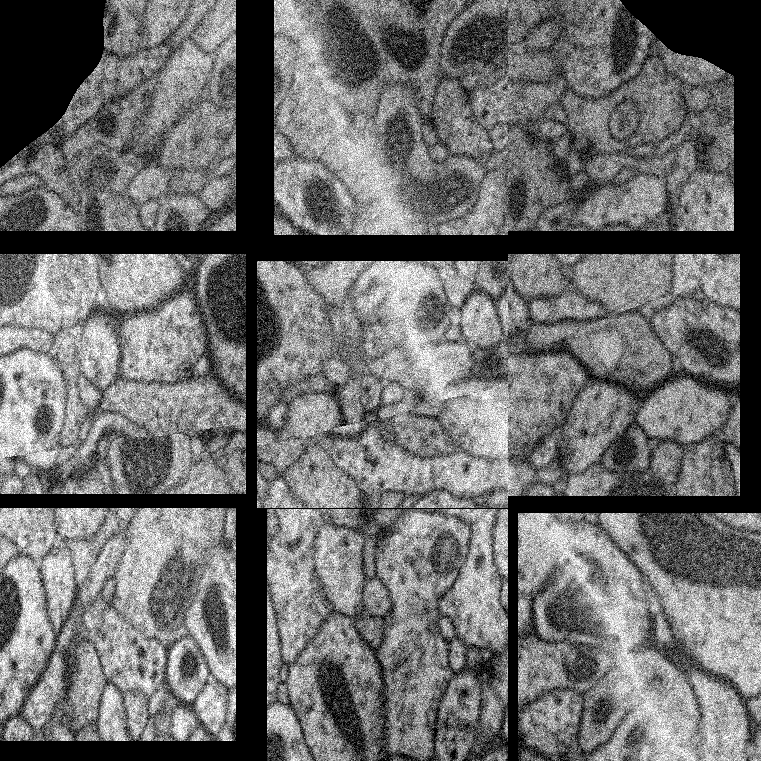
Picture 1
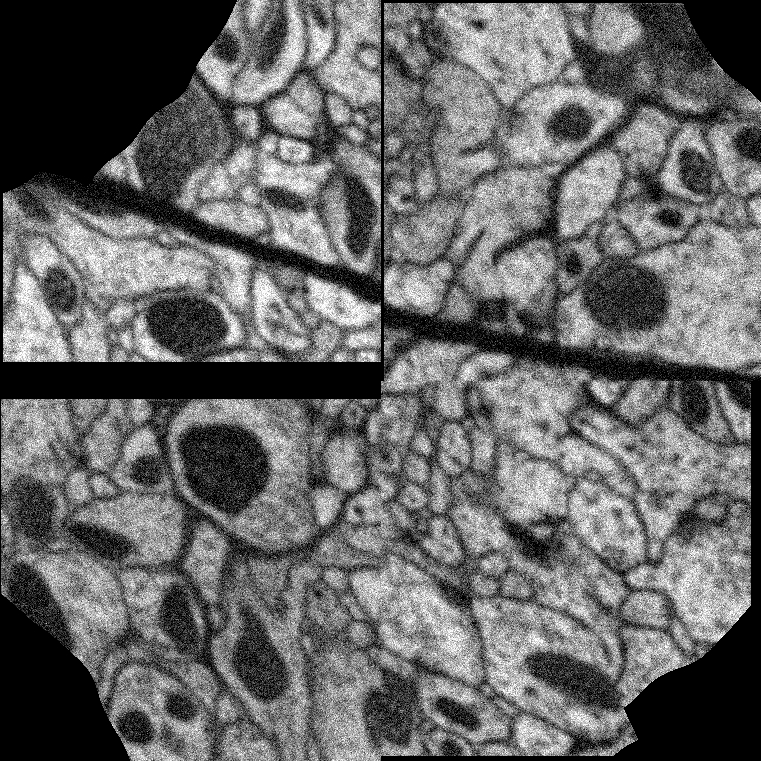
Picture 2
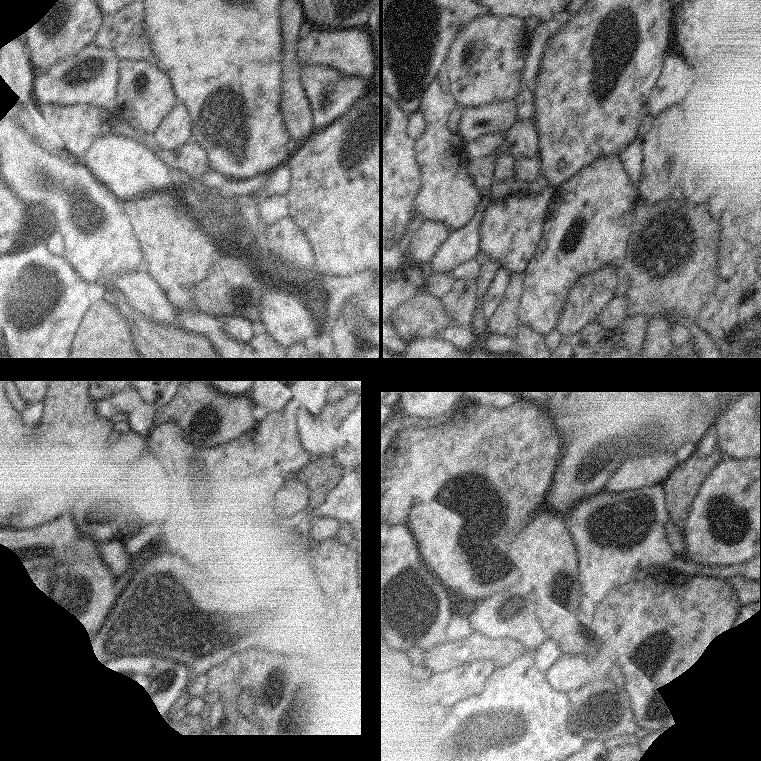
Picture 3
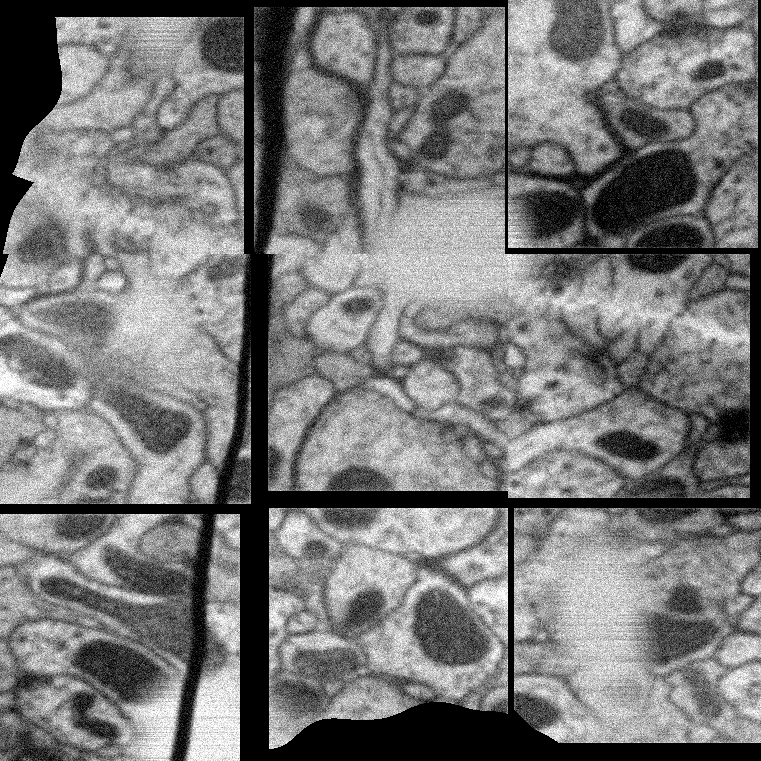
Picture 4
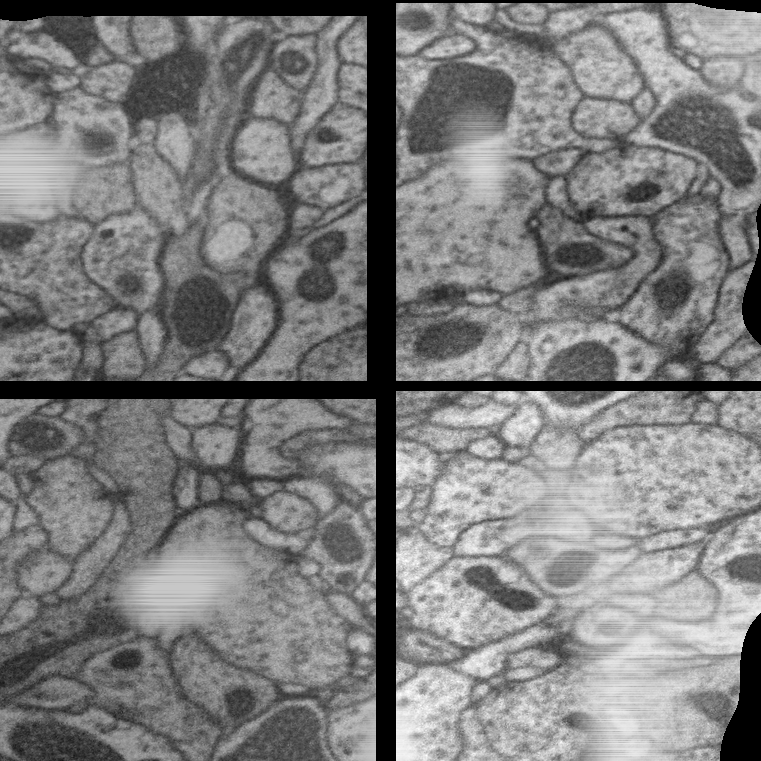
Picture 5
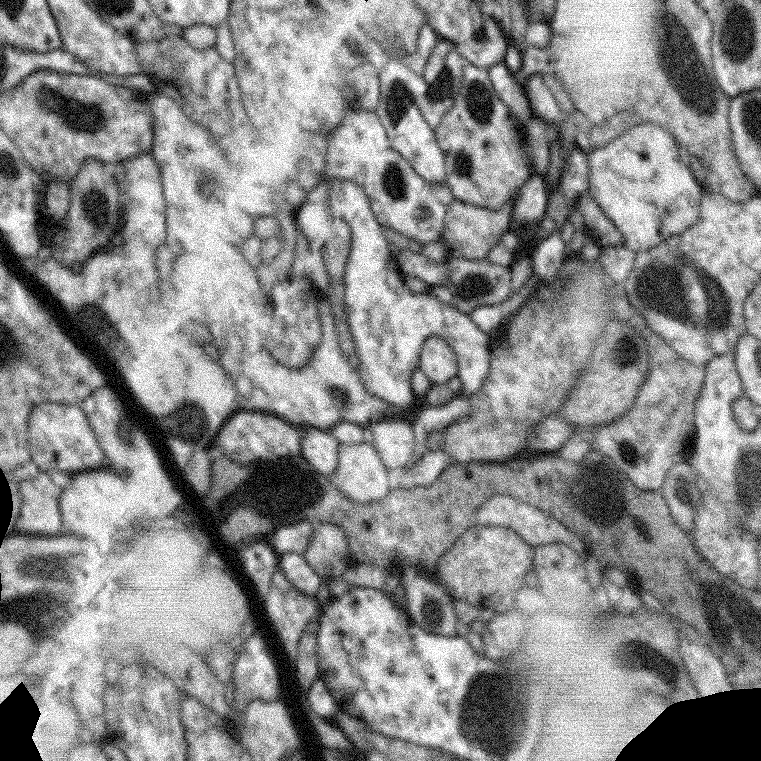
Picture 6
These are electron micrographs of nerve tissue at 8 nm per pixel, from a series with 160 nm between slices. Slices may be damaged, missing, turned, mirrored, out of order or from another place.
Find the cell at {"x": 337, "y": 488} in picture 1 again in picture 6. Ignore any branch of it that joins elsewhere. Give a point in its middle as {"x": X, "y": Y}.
{"x": 469, "y": 229}

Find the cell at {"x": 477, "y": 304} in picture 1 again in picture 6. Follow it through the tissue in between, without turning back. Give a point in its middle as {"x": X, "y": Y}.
{"x": 361, "y": 474}

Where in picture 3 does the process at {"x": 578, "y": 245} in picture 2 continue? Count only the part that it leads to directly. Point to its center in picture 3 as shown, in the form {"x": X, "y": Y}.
{"x": 192, "y": 158}

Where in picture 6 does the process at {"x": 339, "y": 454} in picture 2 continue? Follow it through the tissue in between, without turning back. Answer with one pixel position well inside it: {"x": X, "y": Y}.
{"x": 438, "y": 361}

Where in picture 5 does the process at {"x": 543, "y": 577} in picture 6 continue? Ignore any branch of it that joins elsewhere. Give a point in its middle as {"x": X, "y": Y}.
{"x": 41, "y": 574}

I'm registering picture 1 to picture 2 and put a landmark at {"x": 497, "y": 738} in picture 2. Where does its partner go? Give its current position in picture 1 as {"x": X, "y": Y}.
{"x": 227, "y": 696}

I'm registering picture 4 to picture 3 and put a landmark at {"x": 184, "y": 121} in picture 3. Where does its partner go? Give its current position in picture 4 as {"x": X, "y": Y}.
{"x": 425, "y": 75}

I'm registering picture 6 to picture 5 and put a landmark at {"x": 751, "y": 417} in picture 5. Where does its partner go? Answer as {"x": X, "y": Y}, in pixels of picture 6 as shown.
{"x": 205, "y": 7}

